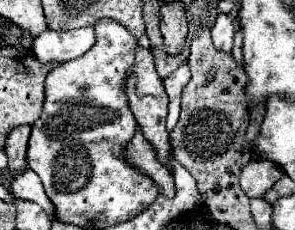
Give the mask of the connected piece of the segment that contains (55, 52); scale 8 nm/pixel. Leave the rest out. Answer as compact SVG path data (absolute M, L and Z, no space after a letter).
M77 28L69 32L47 30L33 40L31 52L41 64L49 62L69 62L77 56L83 56L95 44L93 28Z

